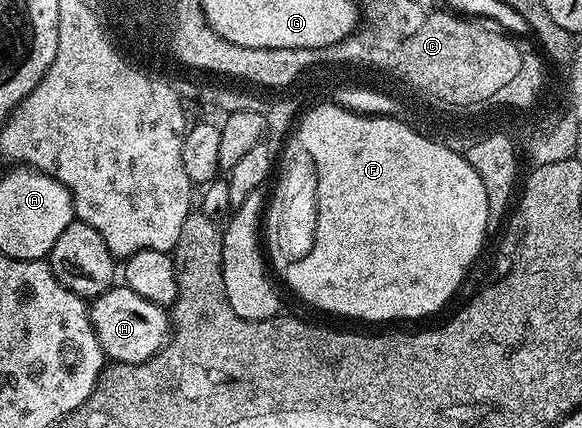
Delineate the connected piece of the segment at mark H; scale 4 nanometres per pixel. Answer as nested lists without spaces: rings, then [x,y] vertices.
[[[113,285],[106,293],[91,300],[88,316],[105,356],[112,363],[144,363],[164,348],[170,338],[170,315],[154,301],[138,297],[130,288]]]

